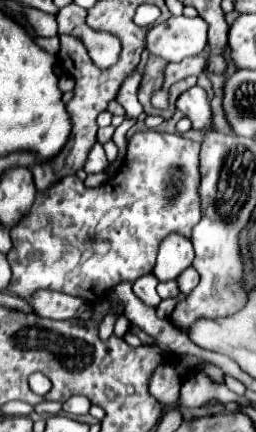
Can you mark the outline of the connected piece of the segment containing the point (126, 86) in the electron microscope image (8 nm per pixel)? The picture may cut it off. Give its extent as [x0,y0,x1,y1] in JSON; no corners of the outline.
[115,68,143,118]

